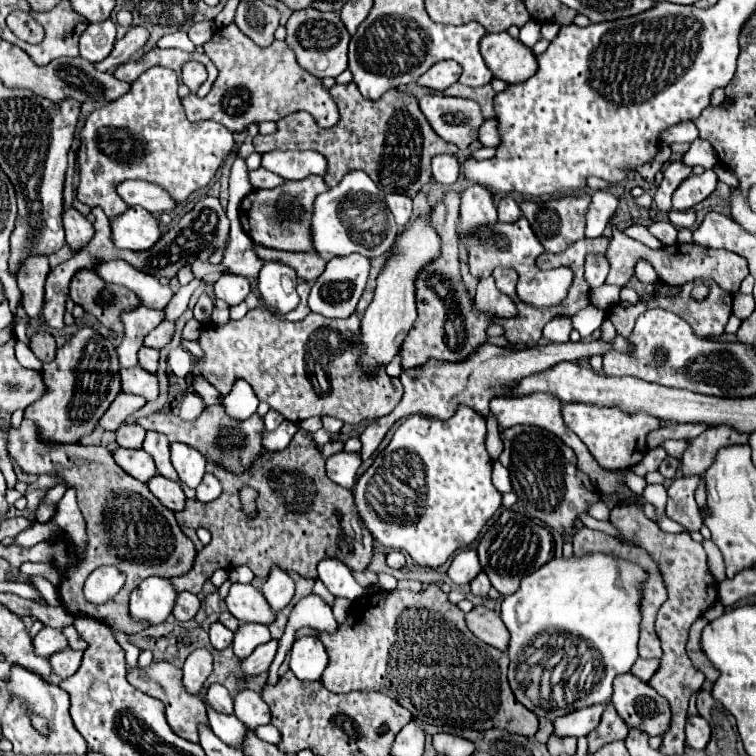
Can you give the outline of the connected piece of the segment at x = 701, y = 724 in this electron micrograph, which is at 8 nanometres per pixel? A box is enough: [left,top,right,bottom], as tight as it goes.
[686,716,710,750]

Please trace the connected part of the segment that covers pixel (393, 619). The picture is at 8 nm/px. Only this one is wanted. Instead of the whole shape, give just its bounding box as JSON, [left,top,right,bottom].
[318,584,538,738]

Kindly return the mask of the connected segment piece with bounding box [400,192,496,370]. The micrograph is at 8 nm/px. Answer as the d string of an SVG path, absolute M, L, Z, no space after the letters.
M446 192L444 200L434 206L432 212L432 226L438 230L438 236L442 238L442 254L422 270L416 282L416 308L418 318L412 328L412 338L406 338L402 346L402 370L424 366L430 358L444 360L444 362L462 362L462 358L468 358L478 346L486 344L488 334L486 330L492 324L492 318L496 314L482 312L474 306L474 300L470 298L466 286L462 284L460 270L458 270L458 234L456 234L456 222L460 214L460 192Z

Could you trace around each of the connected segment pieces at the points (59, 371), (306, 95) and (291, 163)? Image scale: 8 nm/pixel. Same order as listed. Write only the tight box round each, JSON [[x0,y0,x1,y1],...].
[[24,328,122,444],[180,24,338,132],[262,150,326,180]]

